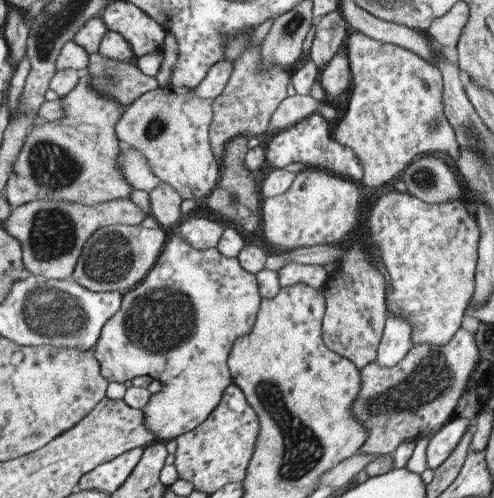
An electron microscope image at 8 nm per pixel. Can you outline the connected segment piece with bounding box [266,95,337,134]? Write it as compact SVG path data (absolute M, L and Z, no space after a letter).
M295 95L286 98L270 118L270 125L266 133L278 134L298 124L304 118L318 112L326 121L335 119L336 109L326 101L319 102L311 95Z

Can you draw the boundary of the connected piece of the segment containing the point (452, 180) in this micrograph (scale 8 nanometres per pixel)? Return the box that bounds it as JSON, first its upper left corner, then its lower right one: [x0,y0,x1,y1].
[402,156,462,204]

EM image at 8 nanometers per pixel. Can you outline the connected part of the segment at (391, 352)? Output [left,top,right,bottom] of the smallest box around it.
[376,312,413,368]

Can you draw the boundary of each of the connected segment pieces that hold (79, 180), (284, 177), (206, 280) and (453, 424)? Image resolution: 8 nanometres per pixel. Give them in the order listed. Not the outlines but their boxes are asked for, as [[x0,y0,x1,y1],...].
[[6,76,133,209],[261,168,360,251],[93,228,282,443],[426,418,474,469]]

